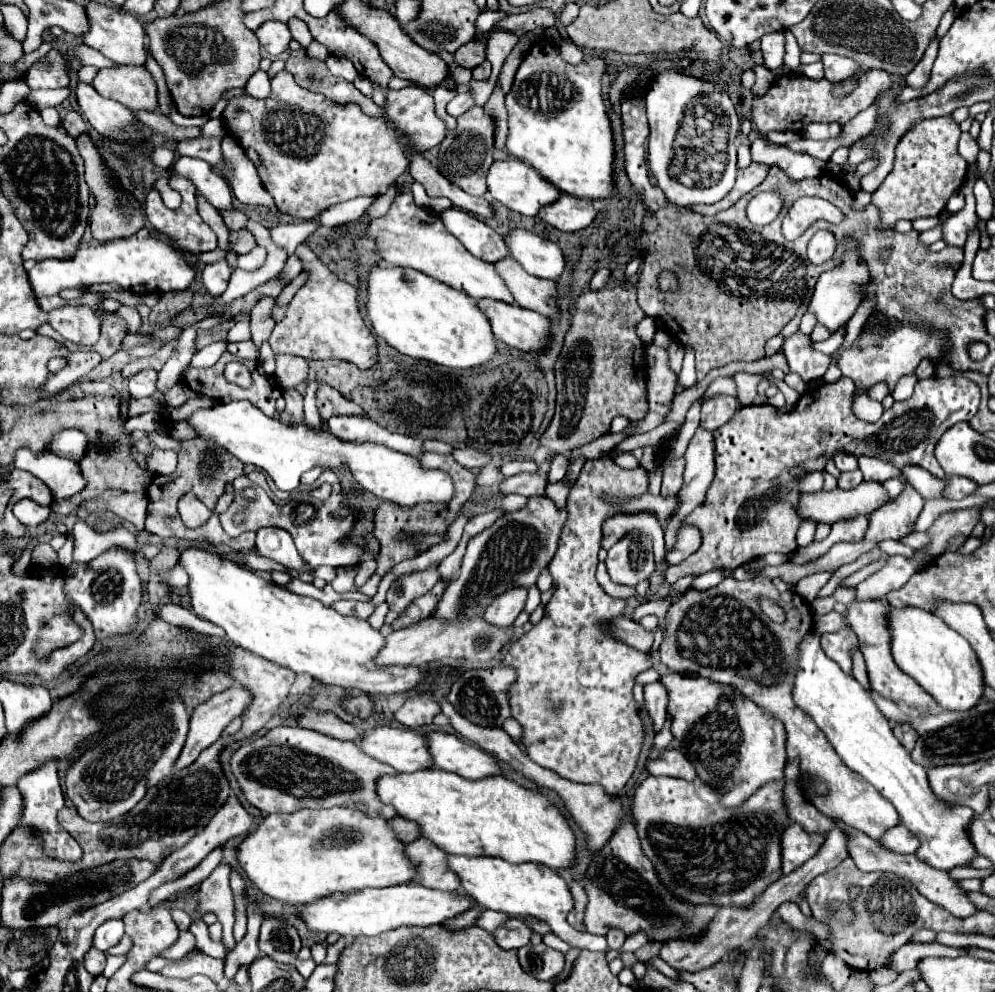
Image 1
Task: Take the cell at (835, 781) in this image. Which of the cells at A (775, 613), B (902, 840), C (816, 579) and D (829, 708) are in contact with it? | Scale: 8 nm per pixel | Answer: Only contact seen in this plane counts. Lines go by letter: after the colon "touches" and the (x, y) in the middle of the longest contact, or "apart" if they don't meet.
A: touches (777, 604)
B: touches (887, 829)
C: touches (802, 597)
D: touches (826, 736)

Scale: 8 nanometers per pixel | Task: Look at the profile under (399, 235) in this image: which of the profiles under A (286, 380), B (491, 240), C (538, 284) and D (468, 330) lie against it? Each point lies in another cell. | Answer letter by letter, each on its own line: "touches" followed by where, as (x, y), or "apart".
A: apart
B: touches (462, 243)
C: touches (503, 281)
D: touches (431, 277)

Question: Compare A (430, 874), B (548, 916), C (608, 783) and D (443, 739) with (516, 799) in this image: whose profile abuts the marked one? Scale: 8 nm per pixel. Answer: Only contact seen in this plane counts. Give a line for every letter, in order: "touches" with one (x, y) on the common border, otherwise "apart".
A: touches (434, 844)
B: touches (504, 859)
C: apart
D: touches (462, 775)

